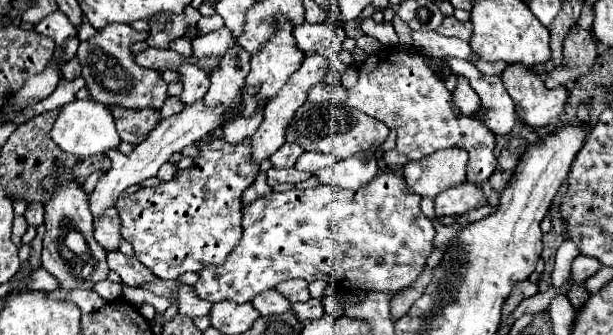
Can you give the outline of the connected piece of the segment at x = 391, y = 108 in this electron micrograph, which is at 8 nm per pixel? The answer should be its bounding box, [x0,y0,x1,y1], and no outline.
[348,49,496,185]

